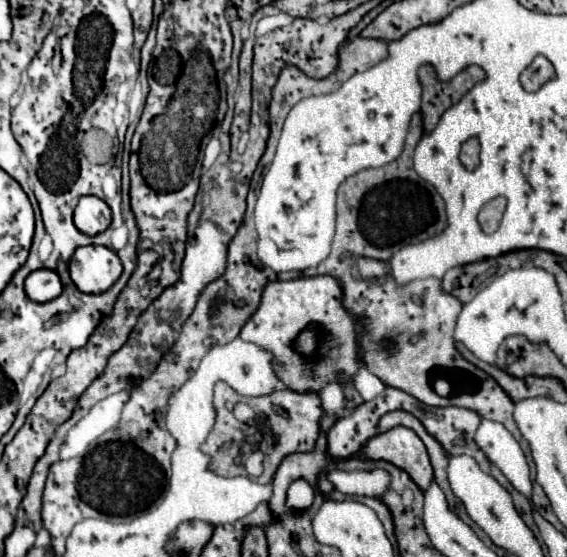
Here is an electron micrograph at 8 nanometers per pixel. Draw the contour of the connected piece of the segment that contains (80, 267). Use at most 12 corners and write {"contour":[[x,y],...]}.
{"contour":[[81,246],[69,264],[85,294],[109,290],[121,276],[119,256]]}

